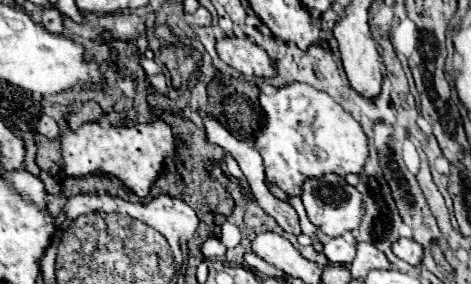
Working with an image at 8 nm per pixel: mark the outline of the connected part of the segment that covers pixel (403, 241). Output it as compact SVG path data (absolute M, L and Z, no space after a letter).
M398 238L398 240L392 244L392 252L394 252L400 260L404 260L404 262L408 262L408 264L412 264L412 266L418 266L420 260L422 260L422 246L416 244L414 240L408 240L408 238Z

